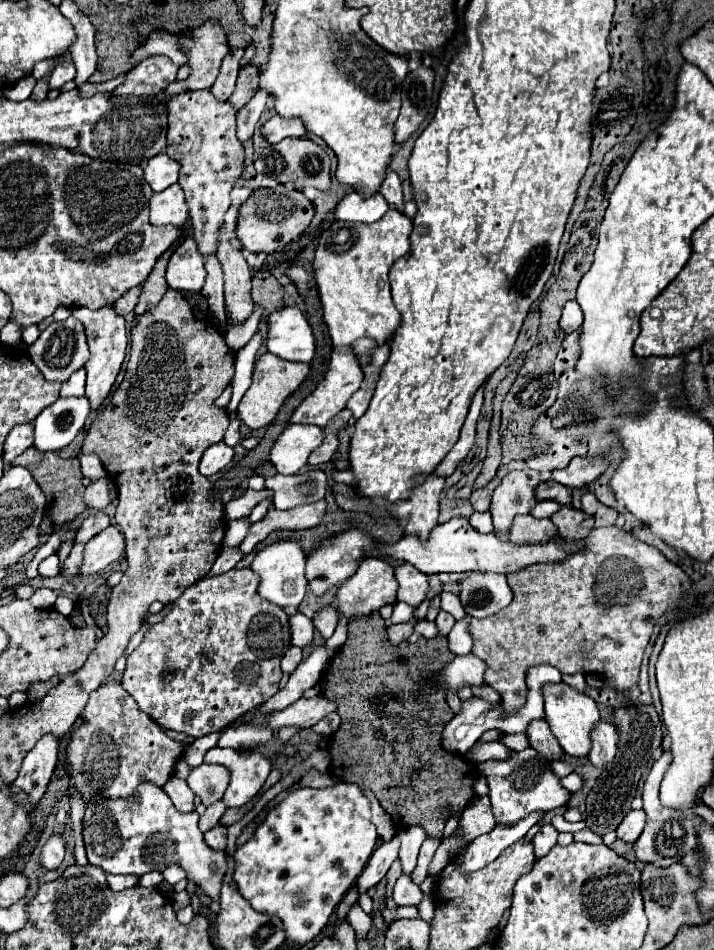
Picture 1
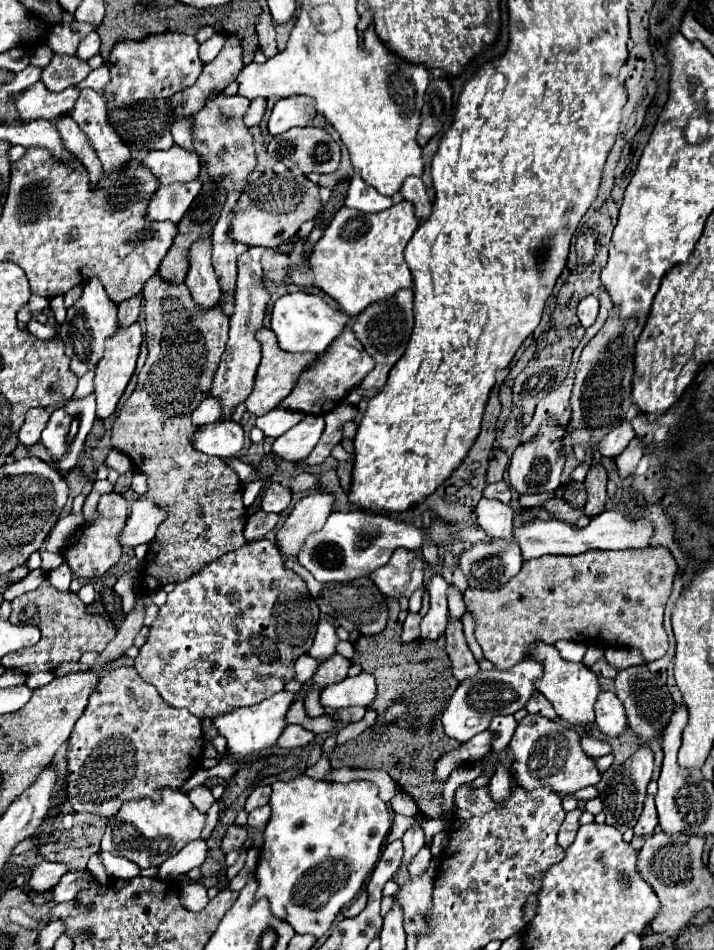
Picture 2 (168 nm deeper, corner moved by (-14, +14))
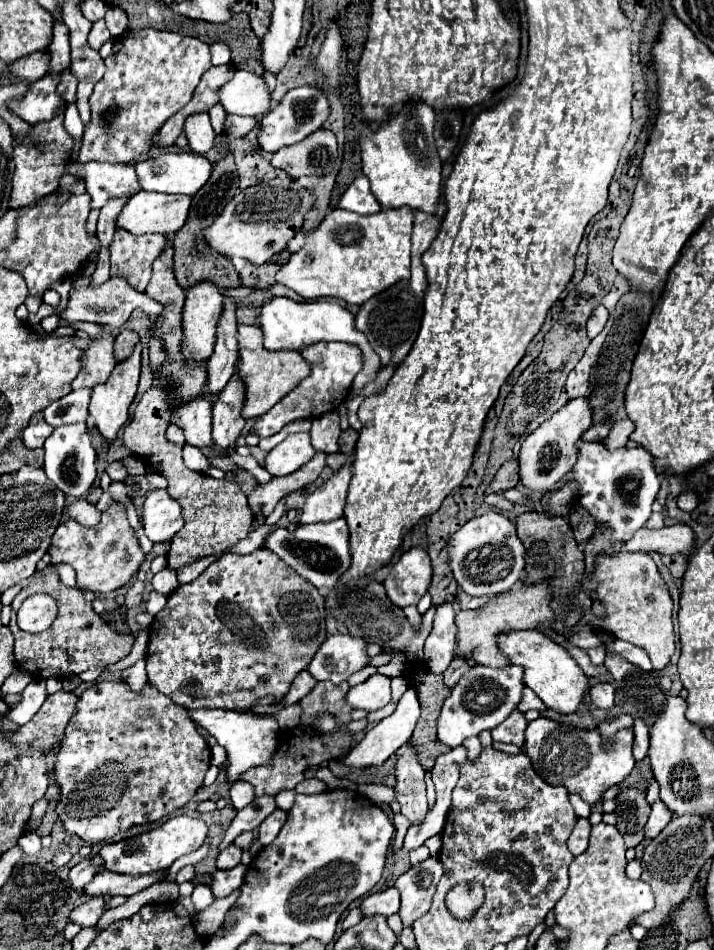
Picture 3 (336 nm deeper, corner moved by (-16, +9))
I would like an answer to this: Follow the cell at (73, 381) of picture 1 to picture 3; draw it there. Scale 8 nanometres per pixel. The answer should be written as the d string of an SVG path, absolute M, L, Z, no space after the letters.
M76 390L68 396L52 402L44 410L44 418L50 426L66 426L76 422L86 422L88 418L88 402L90 402L90 390Z

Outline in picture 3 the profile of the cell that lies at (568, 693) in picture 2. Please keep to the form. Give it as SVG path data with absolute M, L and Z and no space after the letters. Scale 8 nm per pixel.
M508 630L498 634L498 648L510 664L524 668L524 684L532 688L548 708L568 714L580 706L588 688L588 678L560 644L552 642L540 630Z

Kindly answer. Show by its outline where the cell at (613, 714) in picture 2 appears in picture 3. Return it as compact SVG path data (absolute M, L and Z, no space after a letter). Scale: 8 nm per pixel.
M598 682L590 688L592 702L602 708L602 710L612 710L614 708L614 688L608 682Z

